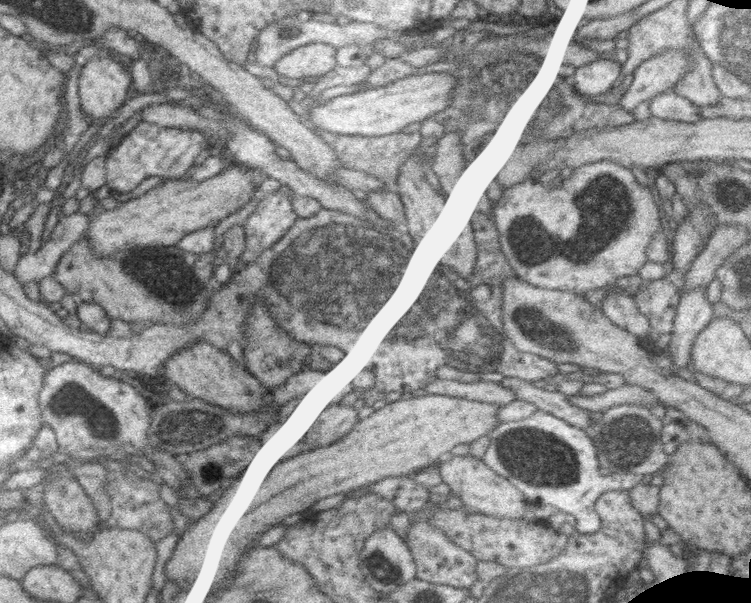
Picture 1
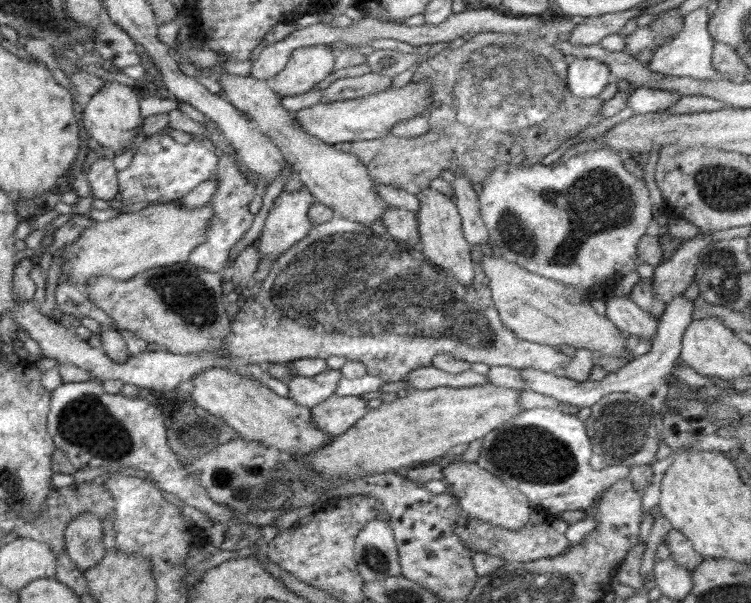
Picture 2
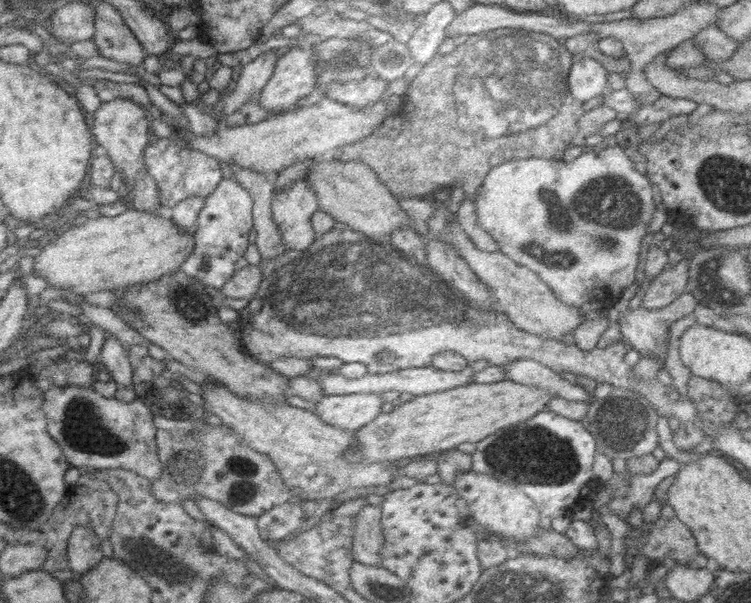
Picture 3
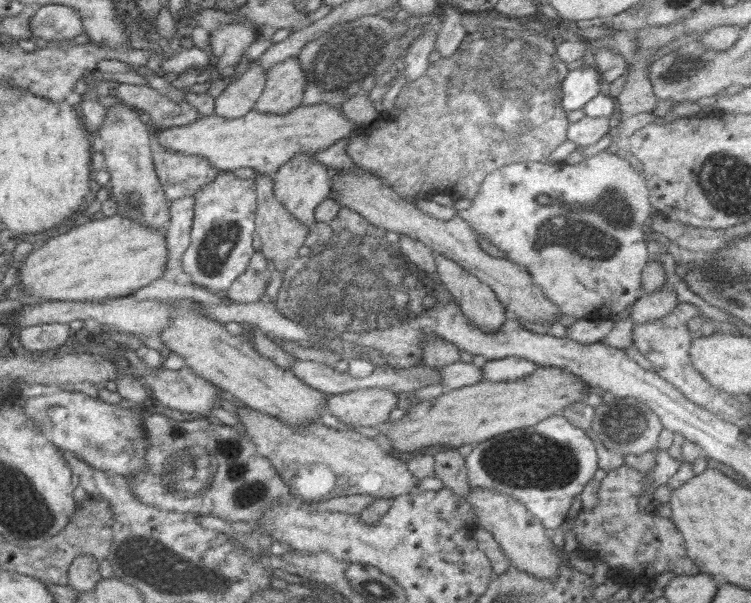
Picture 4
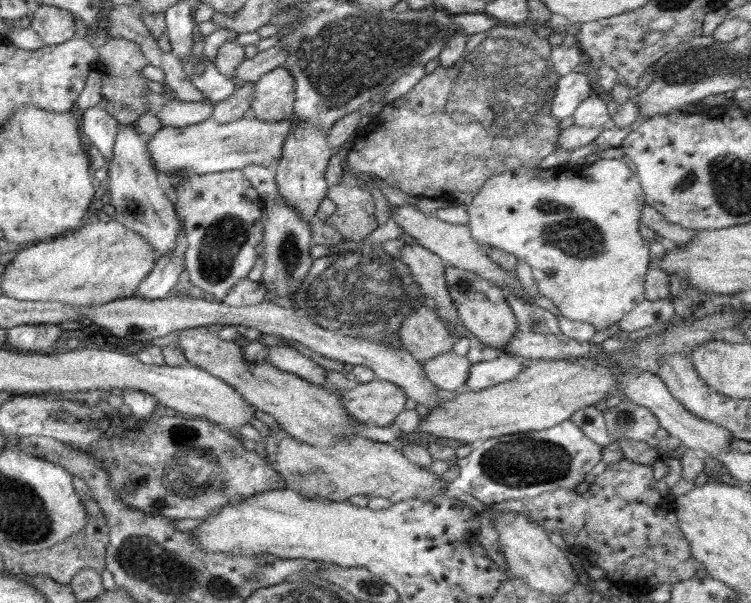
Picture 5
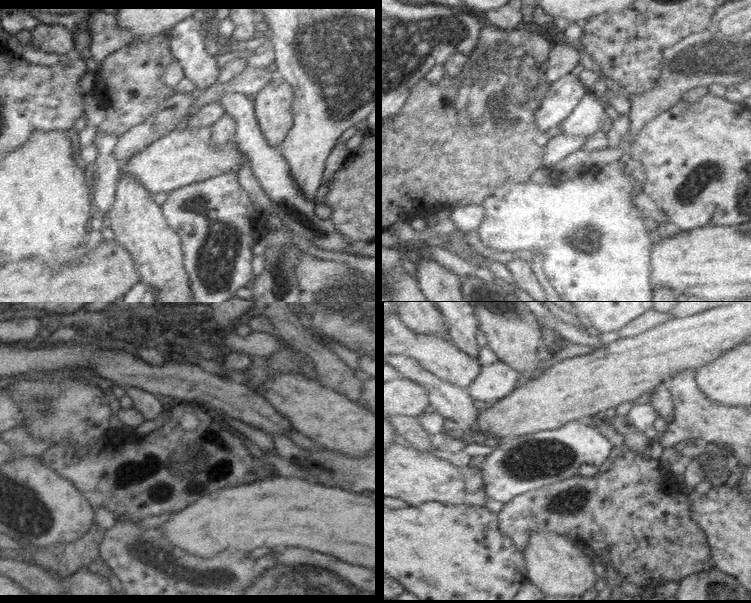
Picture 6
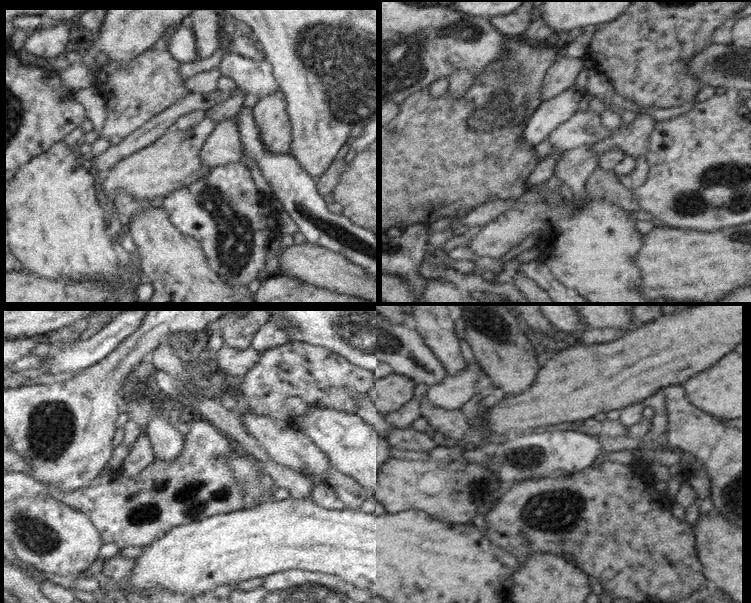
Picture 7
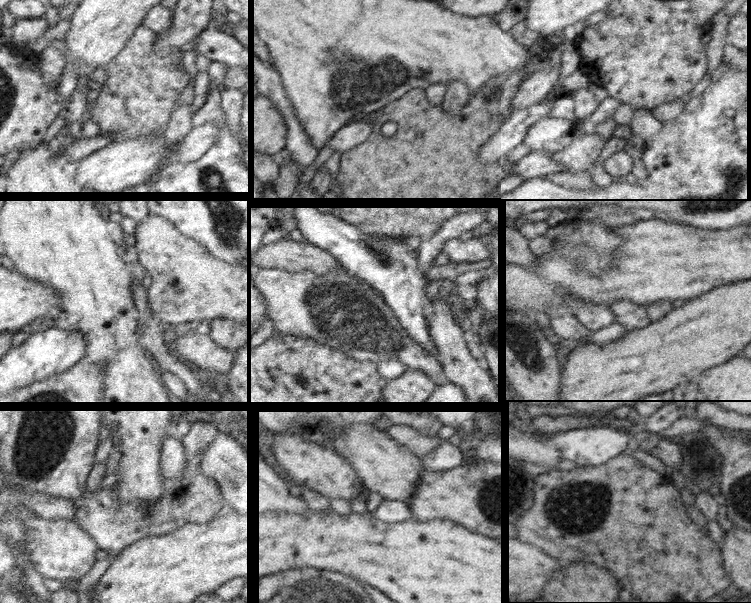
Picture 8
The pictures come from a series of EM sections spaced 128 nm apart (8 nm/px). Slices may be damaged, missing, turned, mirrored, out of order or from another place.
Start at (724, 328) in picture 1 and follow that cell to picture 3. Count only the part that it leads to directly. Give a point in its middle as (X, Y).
(714, 356)

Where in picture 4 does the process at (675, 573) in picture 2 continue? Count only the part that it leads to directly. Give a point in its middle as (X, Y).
(691, 595)

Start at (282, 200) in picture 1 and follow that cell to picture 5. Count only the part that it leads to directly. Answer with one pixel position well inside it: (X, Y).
(340, 56)

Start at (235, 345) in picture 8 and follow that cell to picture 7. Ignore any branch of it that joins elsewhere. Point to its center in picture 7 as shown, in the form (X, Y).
(237, 331)

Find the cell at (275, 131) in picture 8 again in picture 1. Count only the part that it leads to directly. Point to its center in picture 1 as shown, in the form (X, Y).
(313, 61)

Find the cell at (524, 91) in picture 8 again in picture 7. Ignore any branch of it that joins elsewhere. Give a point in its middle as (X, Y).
(562, 75)

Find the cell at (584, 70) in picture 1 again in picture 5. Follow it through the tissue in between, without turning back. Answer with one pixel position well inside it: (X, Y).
(573, 89)

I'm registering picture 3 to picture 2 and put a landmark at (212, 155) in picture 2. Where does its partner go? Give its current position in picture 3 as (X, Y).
(212, 161)

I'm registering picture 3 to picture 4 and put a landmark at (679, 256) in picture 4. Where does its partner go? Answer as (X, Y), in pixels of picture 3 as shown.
(681, 255)

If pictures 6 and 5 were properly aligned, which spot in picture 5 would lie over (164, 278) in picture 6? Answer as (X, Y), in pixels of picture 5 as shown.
(172, 268)

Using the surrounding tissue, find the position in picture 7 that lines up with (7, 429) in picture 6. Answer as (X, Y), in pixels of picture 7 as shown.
(14, 447)

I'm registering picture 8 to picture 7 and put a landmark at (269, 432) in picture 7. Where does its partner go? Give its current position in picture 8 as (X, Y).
(273, 433)

